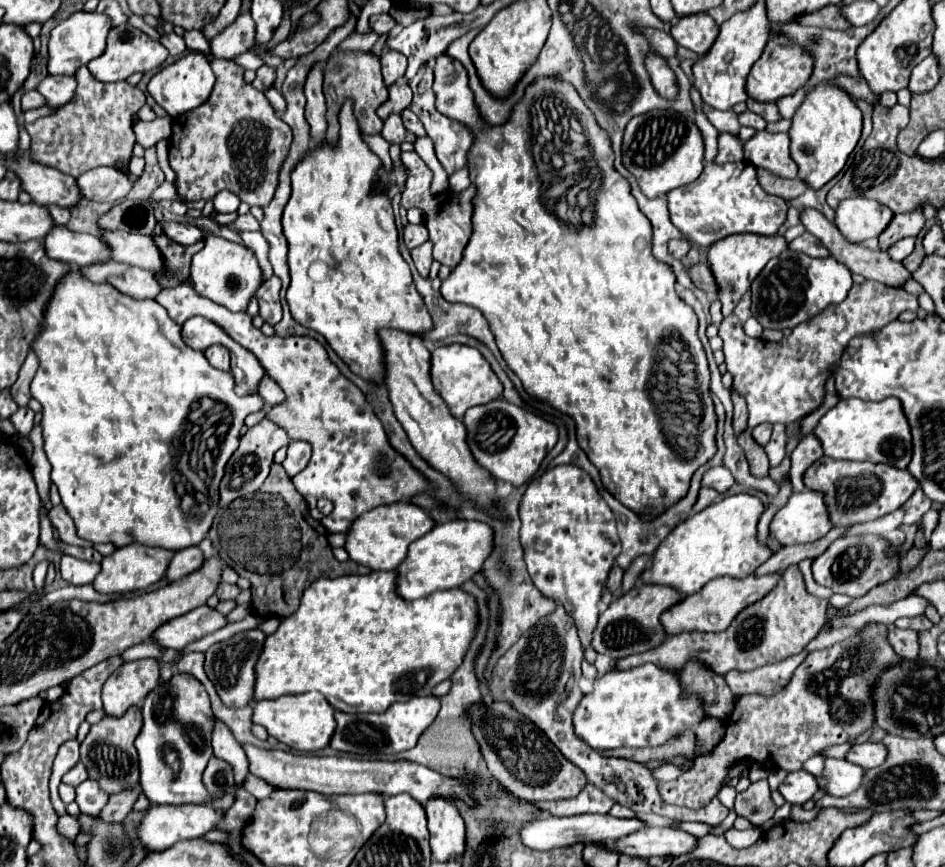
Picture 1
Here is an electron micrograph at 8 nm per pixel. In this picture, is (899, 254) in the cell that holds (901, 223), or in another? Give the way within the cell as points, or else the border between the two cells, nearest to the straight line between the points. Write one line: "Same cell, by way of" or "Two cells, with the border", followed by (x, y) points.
Two cells, with the border (888, 251), (888, 248), (890, 248), (892, 244), (898, 242), (898, 240), (902, 240), (902, 238), (907, 237), (915, 237)

